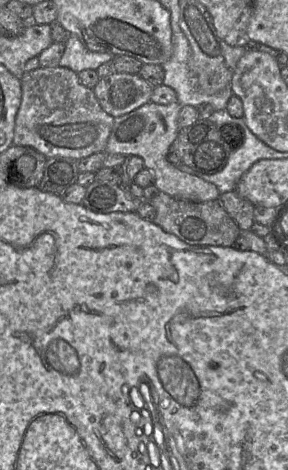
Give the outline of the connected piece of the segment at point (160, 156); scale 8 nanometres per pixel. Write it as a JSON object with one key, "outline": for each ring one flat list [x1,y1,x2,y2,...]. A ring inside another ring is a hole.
{"outline":[[148,102,128,114,116,117,105,152,141,157,144,167,153,173,155,178,154,185,158,190,174,198,192,202,217,200,220,192,216,185,180,171,167,160,168,149,179,134,178,116,181,107,179,102,168,105]]}

